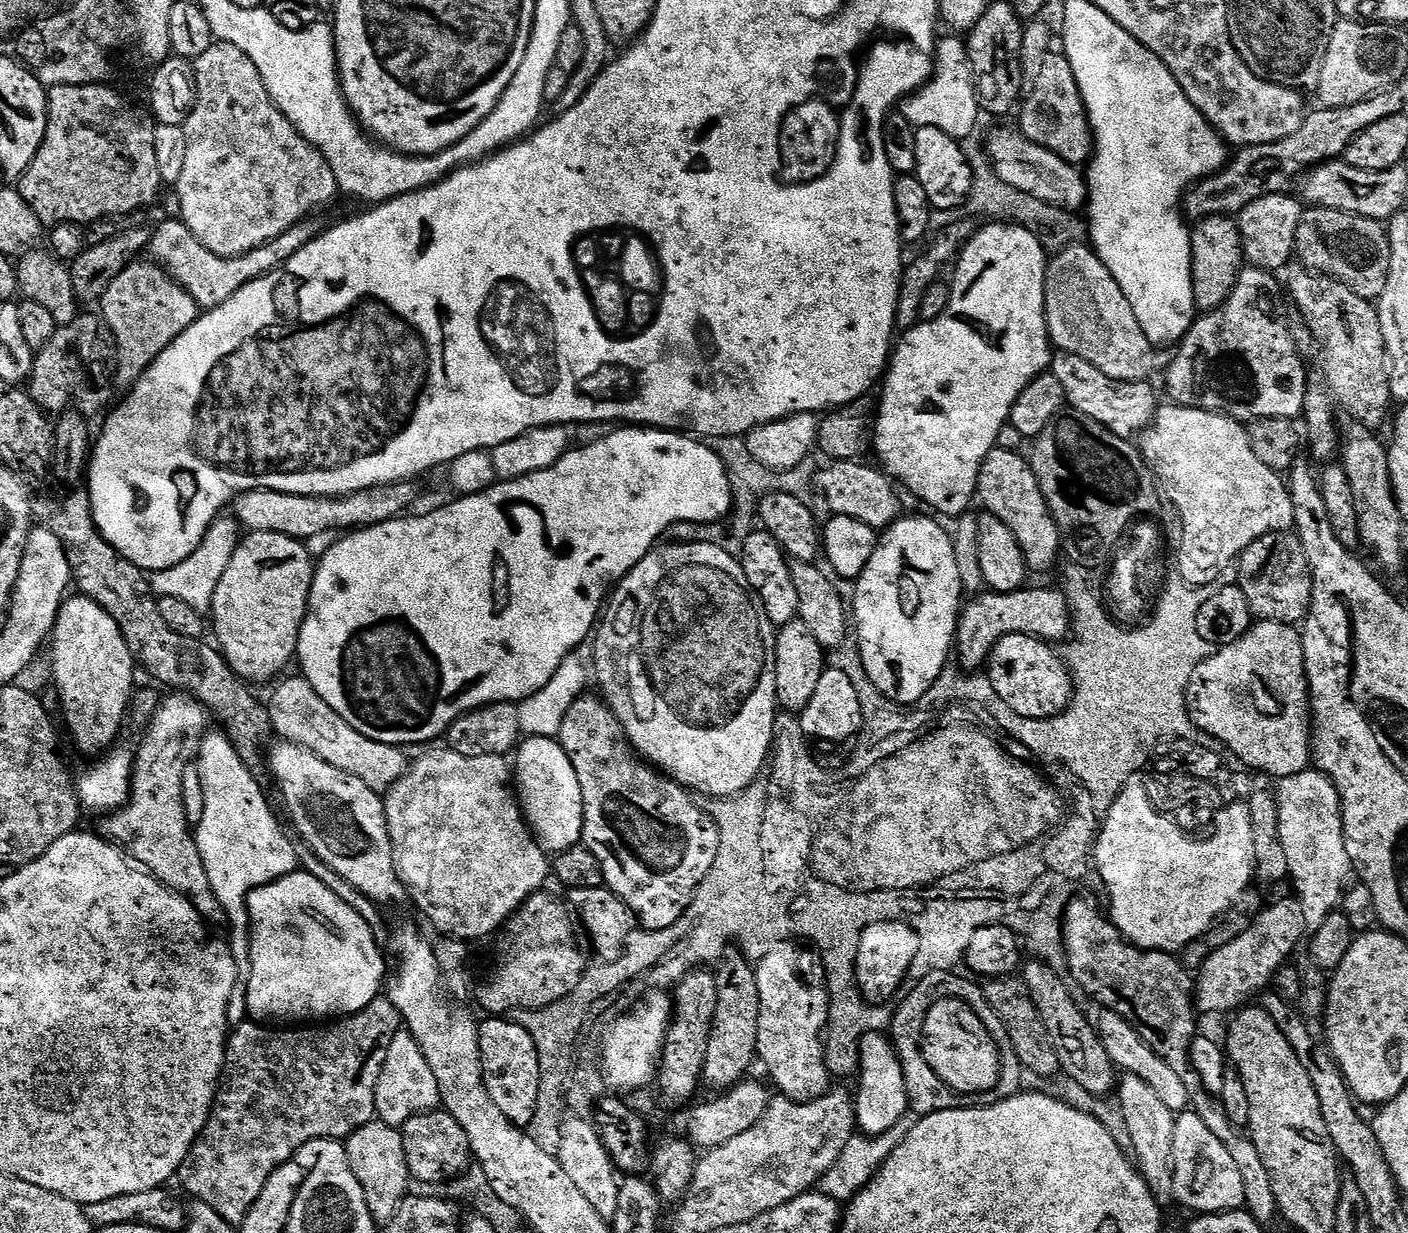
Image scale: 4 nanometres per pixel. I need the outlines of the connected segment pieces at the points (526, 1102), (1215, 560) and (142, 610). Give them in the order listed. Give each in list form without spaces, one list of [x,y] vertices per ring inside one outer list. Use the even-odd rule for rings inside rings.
[[[488,1018],[480,1024],[480,1057],[482,1058],[482,1070],[484,1071],[484,1081],[486,1090],[490,1098],[494,1098],[494,1106],[510,1118],[512,1124],[527,1126],[534,1118],[537,1109],[539,1092],[539,1058],[538,1050],[534,1044],[534,1038],[525,1030],[521,1024],[512,1018]]]
[[[1164,402],[1156,409],[1156,416],[1144,429],[1138,447],[1148,462],[1155,462],[1156,470],[1168,484],[1175,515],[1180,515],[1180,553],[1175,567],[1183,583],[1193,588],[1208,588],[1220,579],[1222,570],[1233,567],[1241,554],[1258,538],[1271,532],[1292,532],[1294,502],[1288,493],[1285,477],[1264,465],[1258,454],[1250,450],[1248,429],[1241,421],[1222,412],[1208,412],[1199,406],[1187,408],[1181,404]]]
[[[80,488],[69,494],[64,504],[56,512],[56,517],[50,521],[50,527],[54,534],[58,534],[58,538],[62,542],[62,546],[66,550],[66,558],[72,567],[72,578],[79,595],[89,596],[94,602],[98,602],[98,606],[102,606],[102,610],[106,610],[106,614],[110,614],[110,618],[114,618],[114,622],[118,622],[118,626],[122,630],[122,638],[126,638],[126,646],[130,646],[132,656],[137,665],[142,666],[157,680],[160,684],[169,684],[169,689],[187,692],[189,696],[193,696],[200,701],[209,713],[214,714],[220,719],[219,727],[225,736],[231,740],[232,745],[236,747],[236,753],[243,758],[245,764],[256,766],[260,760],[260,744],[267,745],[269,743],[268,735],[273,735],[272,719],[268,713],[267,703],[262,699],[259,700],[254,693],[251,692],[249,685],[241,680],[227,662],[224,661],[224,653],[219,647],[207,644],[204,638],[186,638],[182,634],[178,634],[174,630],[170,630],[170,626],[166,626],[166,622],[162,622],[162,614],[160,613],[159,599],[154,595],[151,583],[146,579],[144,573],[138,566],[134,566],[134,562],[130,562],[122,554],[118,554],[118,550],[114,550],[114,546],[110,546],[110,542],[106,542],[106,538],[102,538],[102,534],[97,530],[96,523],[92,517],[92,503],[88,497],[87,489]]]

